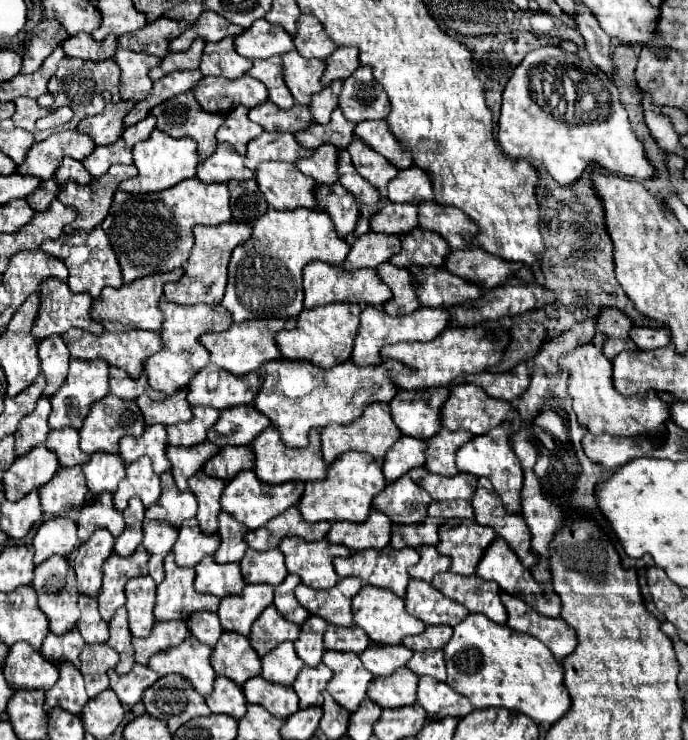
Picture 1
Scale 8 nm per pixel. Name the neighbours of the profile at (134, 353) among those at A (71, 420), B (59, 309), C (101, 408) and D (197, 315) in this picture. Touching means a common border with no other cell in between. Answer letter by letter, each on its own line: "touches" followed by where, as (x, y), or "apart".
A: touches (91, 358)
B: touches (84, 330)
C: apart
D: touches (153, 354)

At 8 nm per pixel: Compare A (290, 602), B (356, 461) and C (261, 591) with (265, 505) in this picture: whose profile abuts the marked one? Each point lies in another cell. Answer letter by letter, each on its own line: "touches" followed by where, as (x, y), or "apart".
A: apart
B: touches (300, 495)
C: apart

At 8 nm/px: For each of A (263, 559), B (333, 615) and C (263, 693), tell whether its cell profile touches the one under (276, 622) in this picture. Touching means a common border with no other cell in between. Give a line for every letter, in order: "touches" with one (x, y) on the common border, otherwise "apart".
A: apart
B: apart
C: apart

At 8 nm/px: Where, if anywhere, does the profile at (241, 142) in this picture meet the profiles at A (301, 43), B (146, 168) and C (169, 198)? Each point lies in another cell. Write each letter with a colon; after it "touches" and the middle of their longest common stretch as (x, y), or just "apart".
A: apart
B: apart
C: apart

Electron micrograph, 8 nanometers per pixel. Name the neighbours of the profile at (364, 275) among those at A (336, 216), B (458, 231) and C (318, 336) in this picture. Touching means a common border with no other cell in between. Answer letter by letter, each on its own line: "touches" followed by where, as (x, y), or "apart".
A: apart
B: apart
C: touches (333, 303)

